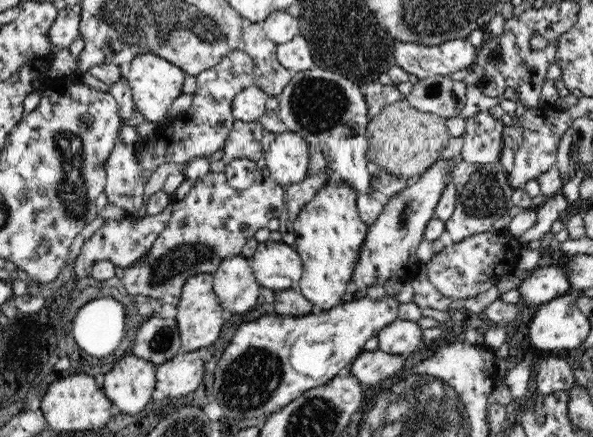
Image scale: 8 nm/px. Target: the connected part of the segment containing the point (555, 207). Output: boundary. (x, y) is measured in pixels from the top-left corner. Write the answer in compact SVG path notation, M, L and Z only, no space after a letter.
M559 192L554 197L547 198L539 207L535 207L535 224L522 234L516 245L525 247L529 242L540 239L545 232L551 230L551 224L553 224L555 220L559 220L559 214L561 214L567 206L567 200L565 200L563 194Z

